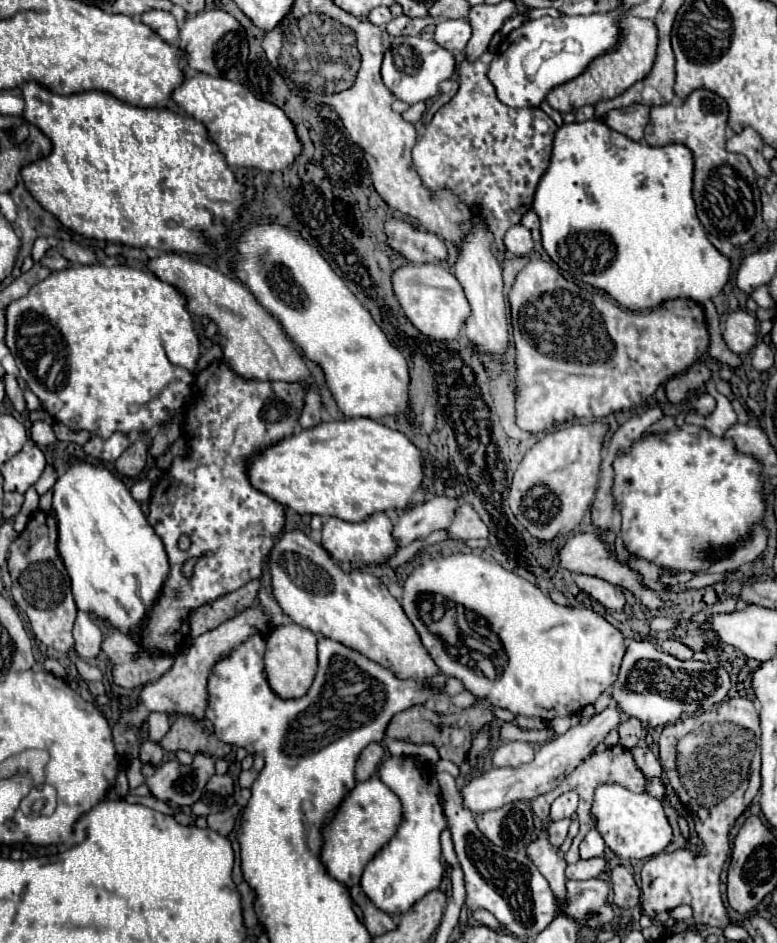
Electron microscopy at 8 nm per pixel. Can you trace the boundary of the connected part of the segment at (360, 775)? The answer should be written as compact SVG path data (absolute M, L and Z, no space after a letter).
M370 743L368 747L364 747L364 751L360 753L360 757L356 761L356 781L370 779L370 775L378 767L382 755L384 755L384 749L378 743Z

